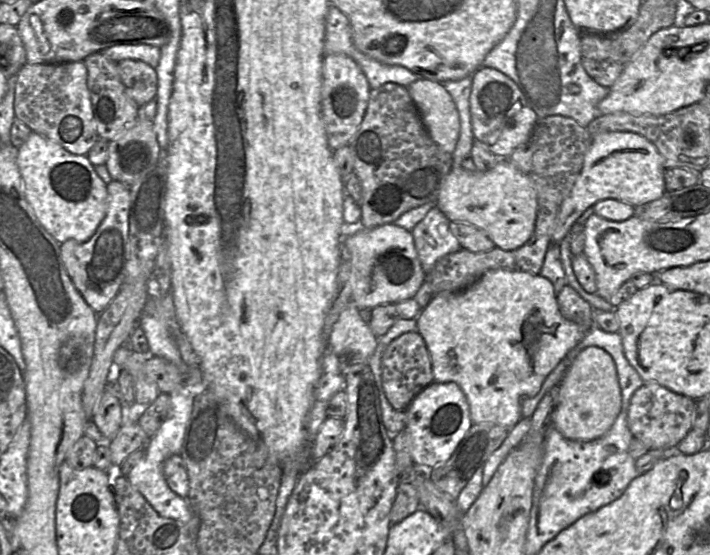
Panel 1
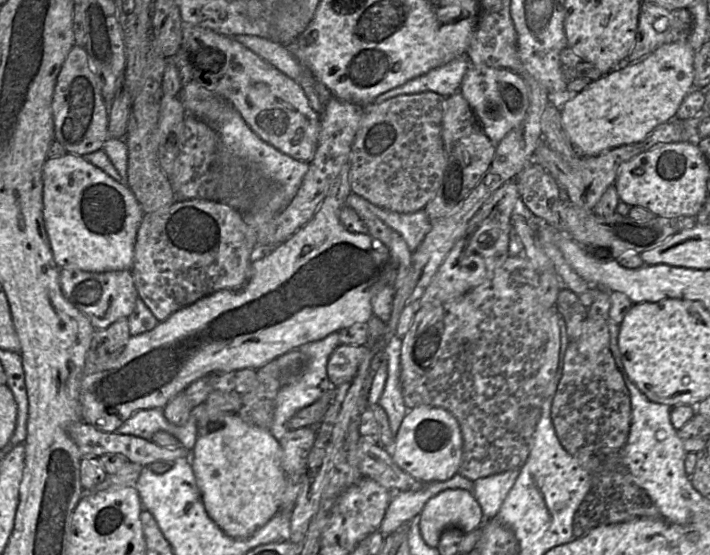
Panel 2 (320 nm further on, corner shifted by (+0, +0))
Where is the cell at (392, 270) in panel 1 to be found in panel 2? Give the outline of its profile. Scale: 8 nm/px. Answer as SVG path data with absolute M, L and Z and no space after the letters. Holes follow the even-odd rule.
M350 161L343 165L340 173L334 180L328 195L312 219L298 229L287 241L274 247L260 259L253 261L250 268L249 279L243 289L234 291L223 289L208 295L197 302L174 312L165 321L160 322L151 331L140 335L130 336L124 347L101 364L85 363L83 377L80 383L80 401L82 407L82 421L93 425L103 432L115 432L132 415L140 410L160 408L163 409L176 395L183 392L190 384L199 378L213 373L236 372L244 368L258 369L277 357L298 348L299 346L321 340L326 336L339 332L358 323L366 323L373 316L372 300L385 286L392 286L392 270L389 264L387 248L375 242L367 233L349 232L340 221L340 211L352 192L350 187Z

